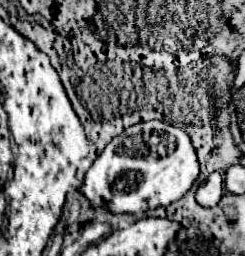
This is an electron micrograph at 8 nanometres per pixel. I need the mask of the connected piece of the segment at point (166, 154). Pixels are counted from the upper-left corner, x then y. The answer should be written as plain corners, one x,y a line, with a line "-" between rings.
162,121
138,123
116,135
100,157
86,171
80,193
94,205
106,207
112,215
144,213
178,201
198,177
200,167
188,135

